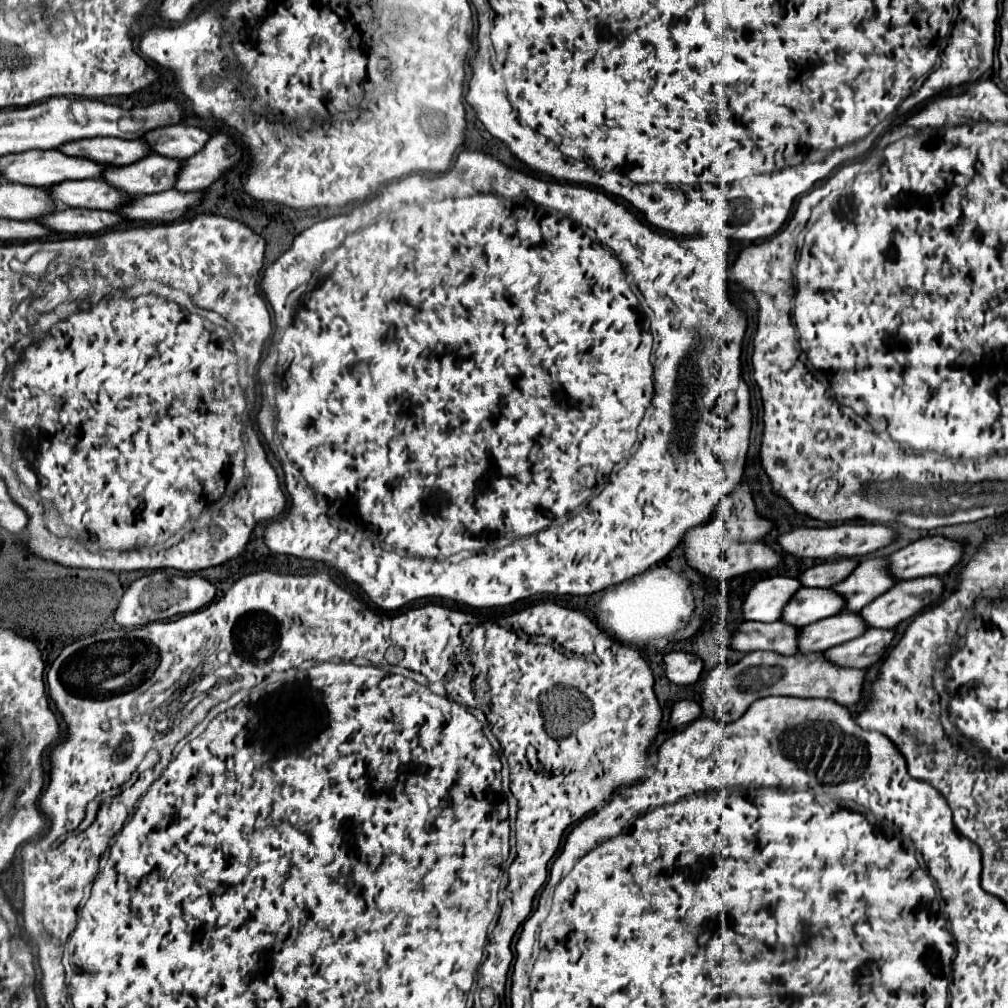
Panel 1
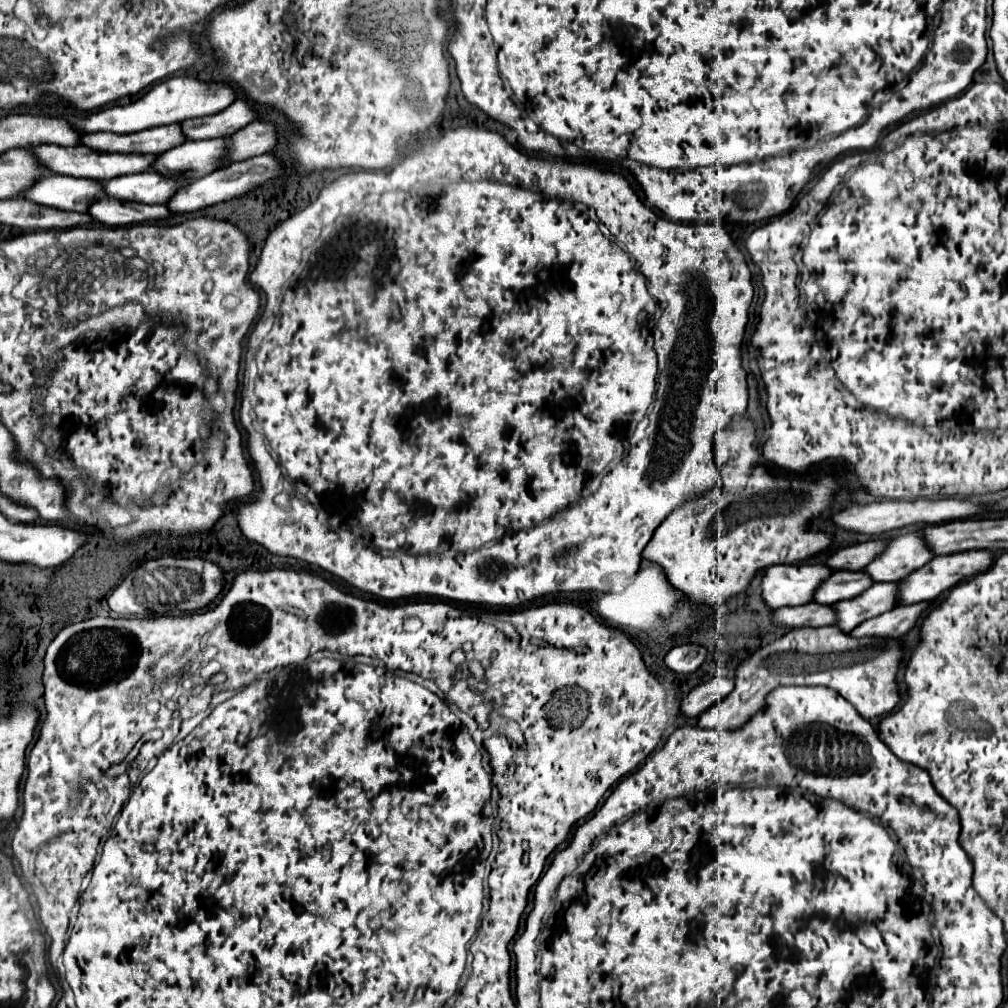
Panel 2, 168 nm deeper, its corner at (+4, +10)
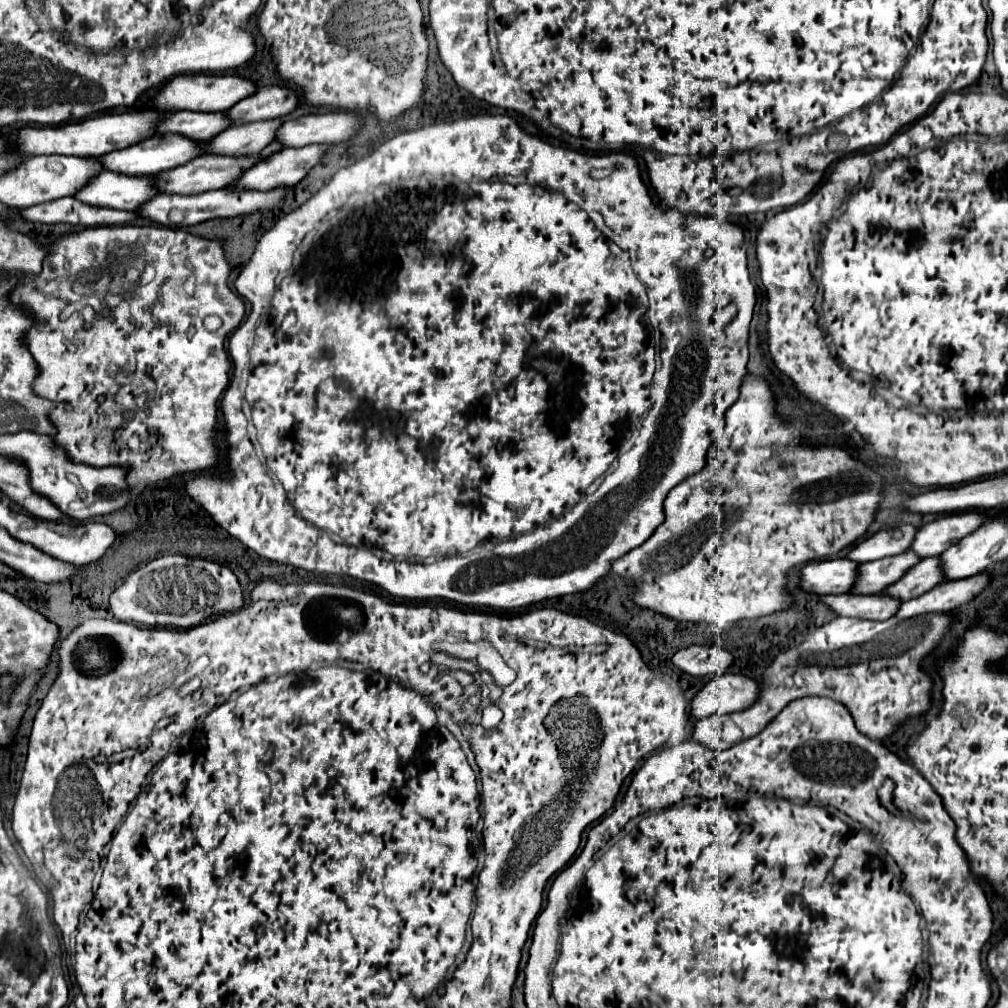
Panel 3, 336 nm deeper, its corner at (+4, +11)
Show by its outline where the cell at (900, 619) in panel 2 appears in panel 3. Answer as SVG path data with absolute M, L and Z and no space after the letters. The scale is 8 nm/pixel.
M981 573L977 577L967 577L965 581L947 581L939 583L931 591L923 593L917 599L905 601L897 615L899 619L909 619L917 617L923 613L937 613L937 611L951 611L963 603L969 603L975 595L983 591L987 585L987 573Z

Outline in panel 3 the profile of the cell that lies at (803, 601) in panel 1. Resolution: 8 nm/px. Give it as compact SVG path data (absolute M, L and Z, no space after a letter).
M903 553L895 555L895 557L885 557L885 559L863 563L857 569L857 577L855 577L855 583L849 593L853 593L853 595L879 593L889 583L901 579L905 569L909 569L909 565L913 565L913 563L917 563L917 557L903 557Z

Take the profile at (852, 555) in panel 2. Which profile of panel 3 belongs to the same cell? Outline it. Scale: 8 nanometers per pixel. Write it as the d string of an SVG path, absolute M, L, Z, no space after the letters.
M901 525L895 529L883 527L875 535L861 541L857 547L853 547L847 559L857 563L867 563L867 561L889 557L889 555L899 555L905 549L909 549L913 541L913 533L915 533L913 525Z

